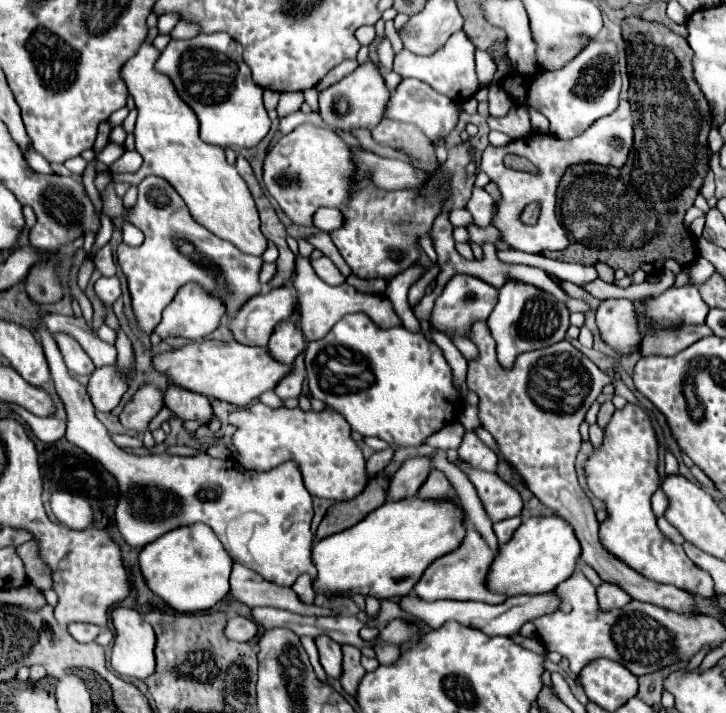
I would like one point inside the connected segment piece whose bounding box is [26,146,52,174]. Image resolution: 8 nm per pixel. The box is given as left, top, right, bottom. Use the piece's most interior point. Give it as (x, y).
(37, 162)

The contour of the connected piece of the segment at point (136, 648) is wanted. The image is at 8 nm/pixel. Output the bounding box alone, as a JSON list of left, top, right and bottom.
[112,608,154,680]

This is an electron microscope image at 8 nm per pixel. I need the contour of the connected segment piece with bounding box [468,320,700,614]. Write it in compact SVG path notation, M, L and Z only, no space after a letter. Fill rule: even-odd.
M484 320L474 322L468 336L478 348L478 356L468 362L468 388L478 396L478 418L482 426L494 436L500 456L522 474L530 492L574 528L582 544L580 558L592 566L602 580L620 586L634 600L650 602L676 614L700 614L696 600L688 592L646 580L620 560L608 556L598 540L598 520L590 498L578 486L574 460L582 444L578 428L602 388L610 384L610 376L568 340L524 352L516 356L512 368L504 368L496 358L496 342Z

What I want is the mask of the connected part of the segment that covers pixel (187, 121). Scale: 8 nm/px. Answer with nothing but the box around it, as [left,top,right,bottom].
[113,42,268,256]

